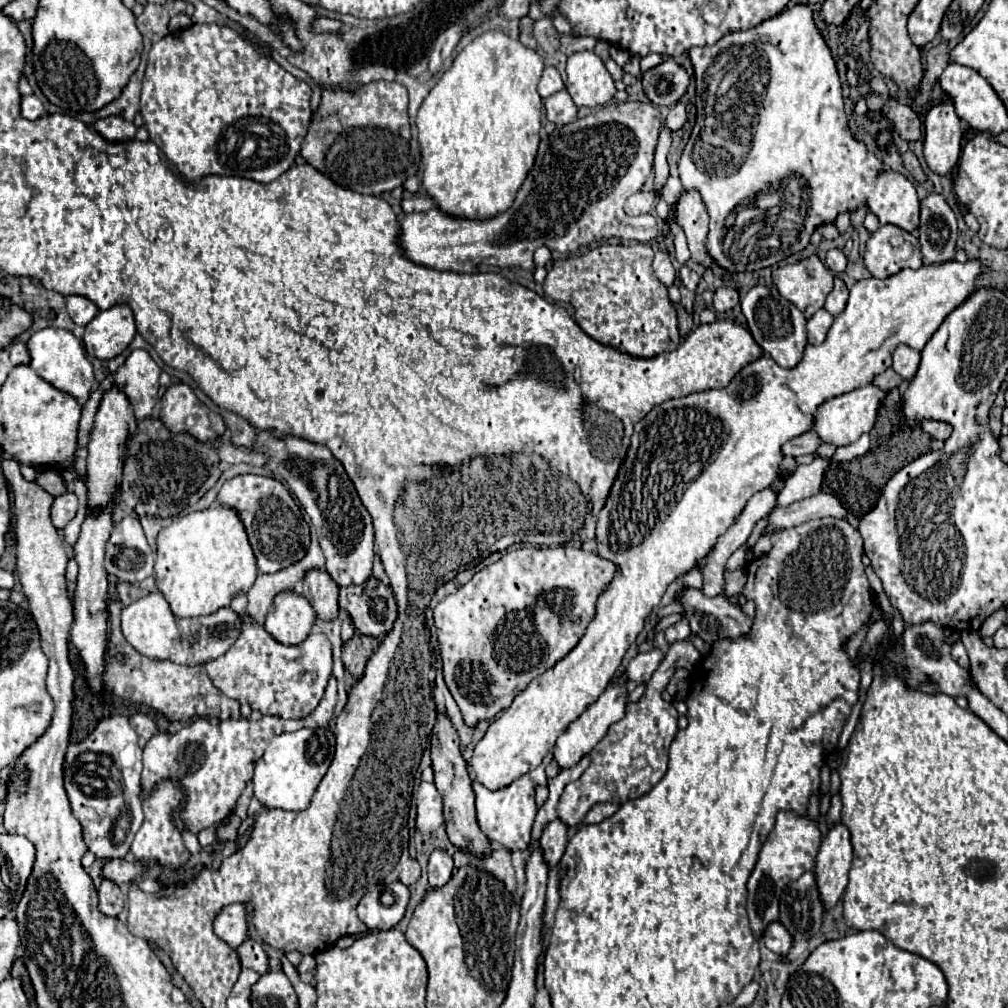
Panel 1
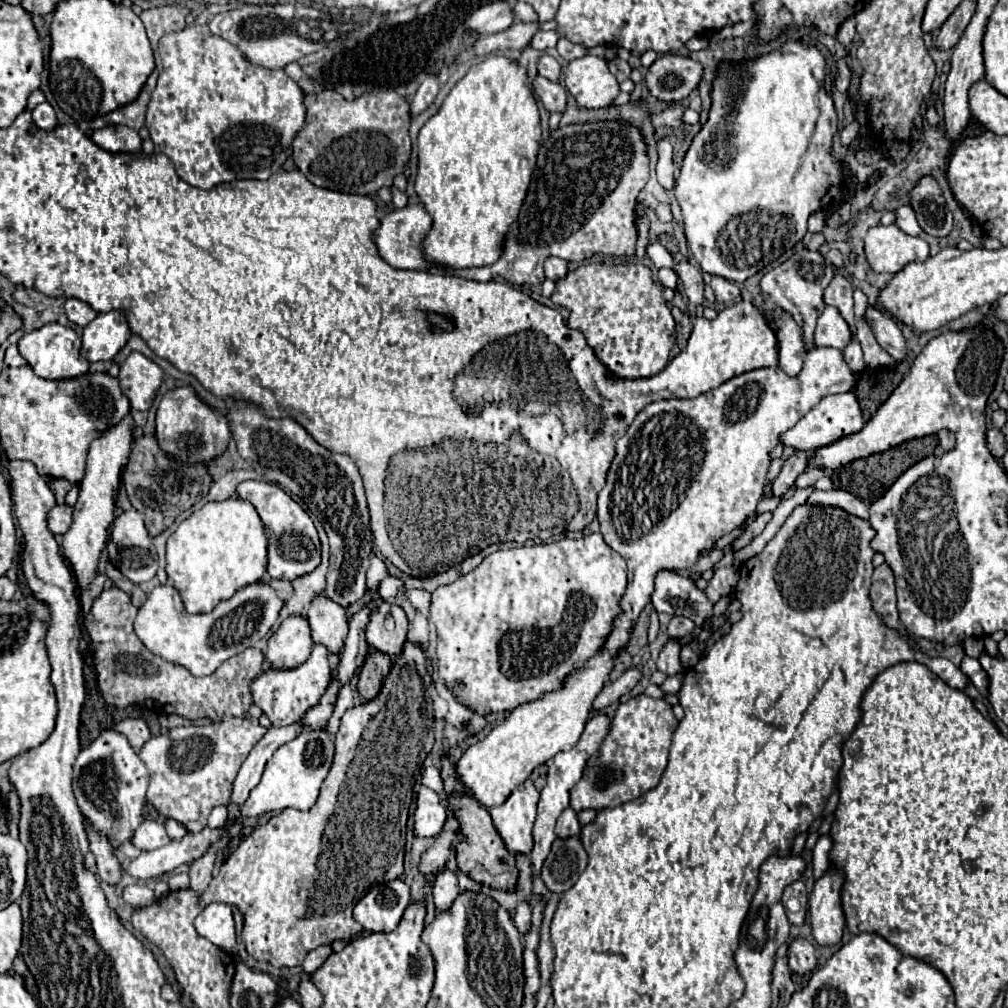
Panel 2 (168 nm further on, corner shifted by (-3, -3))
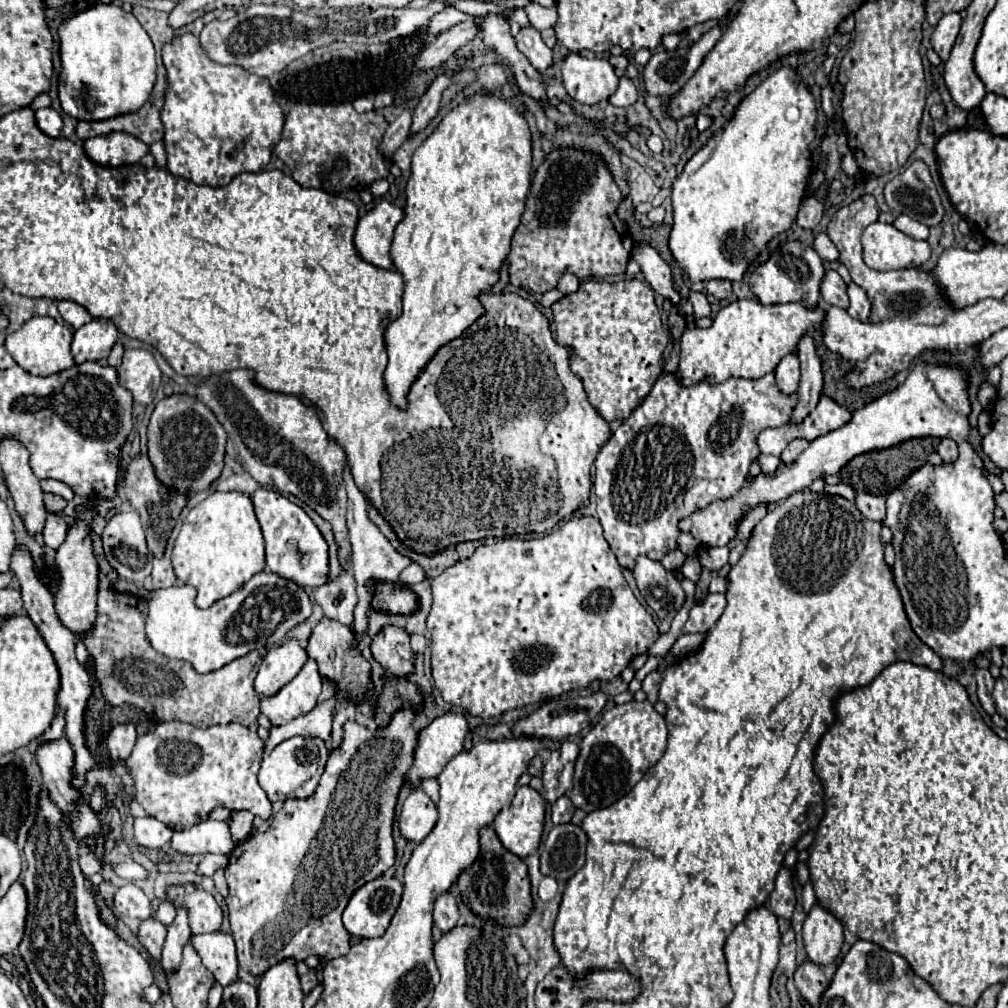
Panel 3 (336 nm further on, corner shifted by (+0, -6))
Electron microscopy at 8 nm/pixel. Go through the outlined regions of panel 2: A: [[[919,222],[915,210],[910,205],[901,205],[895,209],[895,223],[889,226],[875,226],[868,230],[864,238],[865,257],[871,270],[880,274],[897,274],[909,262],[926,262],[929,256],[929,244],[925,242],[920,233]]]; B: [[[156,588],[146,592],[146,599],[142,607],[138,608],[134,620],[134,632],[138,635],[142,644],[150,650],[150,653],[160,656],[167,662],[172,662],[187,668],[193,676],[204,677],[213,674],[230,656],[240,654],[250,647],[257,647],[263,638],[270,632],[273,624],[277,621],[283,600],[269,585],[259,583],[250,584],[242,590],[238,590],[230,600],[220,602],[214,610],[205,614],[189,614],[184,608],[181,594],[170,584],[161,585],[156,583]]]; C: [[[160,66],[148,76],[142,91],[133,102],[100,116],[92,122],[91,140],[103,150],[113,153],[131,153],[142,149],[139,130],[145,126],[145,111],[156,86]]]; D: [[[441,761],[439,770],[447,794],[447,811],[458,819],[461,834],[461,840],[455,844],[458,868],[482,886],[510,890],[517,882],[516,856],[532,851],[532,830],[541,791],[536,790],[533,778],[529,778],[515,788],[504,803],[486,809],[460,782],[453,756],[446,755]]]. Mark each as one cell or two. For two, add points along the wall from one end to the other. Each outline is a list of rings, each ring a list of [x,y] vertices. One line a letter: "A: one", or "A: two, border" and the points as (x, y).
A: two, border (894, 223), (909, 235), (918, 236)
B: one
C: two, border (93, 128), (122, 123), (137, 131)
D: two, border (487, 808), (497, 834), (505, 847), (515, 856)

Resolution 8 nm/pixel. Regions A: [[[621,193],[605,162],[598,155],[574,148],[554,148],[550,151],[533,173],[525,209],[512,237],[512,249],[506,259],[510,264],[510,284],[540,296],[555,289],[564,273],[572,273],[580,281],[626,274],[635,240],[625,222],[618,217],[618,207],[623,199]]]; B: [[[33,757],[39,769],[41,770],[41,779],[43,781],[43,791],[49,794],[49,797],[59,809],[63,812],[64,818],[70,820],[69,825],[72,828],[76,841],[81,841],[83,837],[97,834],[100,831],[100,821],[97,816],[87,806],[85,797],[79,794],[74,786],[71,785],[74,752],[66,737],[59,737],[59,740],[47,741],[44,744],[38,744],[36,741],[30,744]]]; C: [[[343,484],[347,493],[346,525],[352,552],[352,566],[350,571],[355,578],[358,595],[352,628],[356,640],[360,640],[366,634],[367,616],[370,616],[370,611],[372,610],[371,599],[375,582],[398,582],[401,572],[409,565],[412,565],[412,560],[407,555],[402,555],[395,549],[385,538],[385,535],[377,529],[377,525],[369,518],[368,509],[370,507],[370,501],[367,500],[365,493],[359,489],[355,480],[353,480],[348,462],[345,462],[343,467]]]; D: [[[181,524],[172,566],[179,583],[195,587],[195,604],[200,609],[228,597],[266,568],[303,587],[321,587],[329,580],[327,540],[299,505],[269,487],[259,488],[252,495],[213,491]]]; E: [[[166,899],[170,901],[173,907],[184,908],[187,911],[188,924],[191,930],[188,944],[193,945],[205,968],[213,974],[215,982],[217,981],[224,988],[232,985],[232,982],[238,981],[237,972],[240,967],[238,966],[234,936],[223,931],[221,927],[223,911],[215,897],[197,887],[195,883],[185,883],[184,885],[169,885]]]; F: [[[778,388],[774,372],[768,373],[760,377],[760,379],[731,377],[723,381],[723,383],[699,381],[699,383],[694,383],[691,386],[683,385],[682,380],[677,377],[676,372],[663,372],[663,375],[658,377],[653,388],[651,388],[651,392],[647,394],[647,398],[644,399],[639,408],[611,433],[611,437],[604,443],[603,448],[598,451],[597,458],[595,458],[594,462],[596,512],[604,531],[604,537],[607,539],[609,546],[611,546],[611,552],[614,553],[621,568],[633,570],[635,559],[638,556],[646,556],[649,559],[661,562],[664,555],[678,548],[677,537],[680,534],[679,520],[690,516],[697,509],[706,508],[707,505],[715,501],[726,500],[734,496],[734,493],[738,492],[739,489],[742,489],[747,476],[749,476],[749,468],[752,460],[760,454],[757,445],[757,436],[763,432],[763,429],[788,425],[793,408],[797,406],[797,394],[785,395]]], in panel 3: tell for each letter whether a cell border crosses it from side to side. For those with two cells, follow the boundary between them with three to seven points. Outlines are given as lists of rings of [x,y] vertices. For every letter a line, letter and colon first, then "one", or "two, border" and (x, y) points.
A: one
B: one
C: one
D: two, border (250, 495), (256, 519), (261, 529), (266, 567)
E: two, border (221, 929), (206, 932), (191, 934)
F: one

